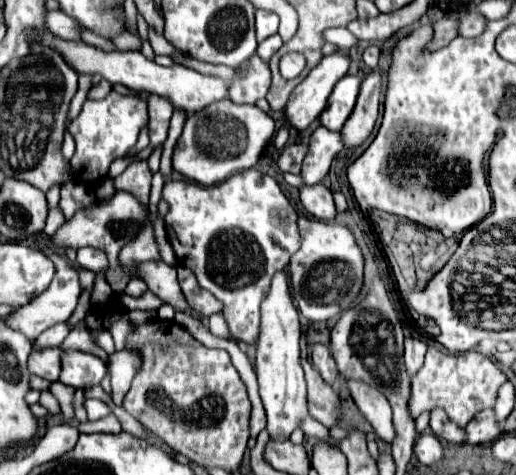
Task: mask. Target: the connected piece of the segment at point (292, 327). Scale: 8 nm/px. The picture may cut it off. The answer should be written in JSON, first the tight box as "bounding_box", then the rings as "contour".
{"bounding_box":[255,271,337,443],"contour":[[[277,271],[271,279],[271,285],[261,303],[261,333],[257,343],[257,359],[255,359],[255,373],[259,381],[259,395],[267,413],[267,431],[271,439],[285,441],[289,439],[291,431],[301,427],[305,435],[313,435],[325,439],[329,443],[337,443],[329,439],[329,429],[319,425],[319,421],[311,419],[307,413],[307,389],[305,389],[305,375],[299,365],[299,311],[291,299],[291,287],[287,279],[287,271]]]}

